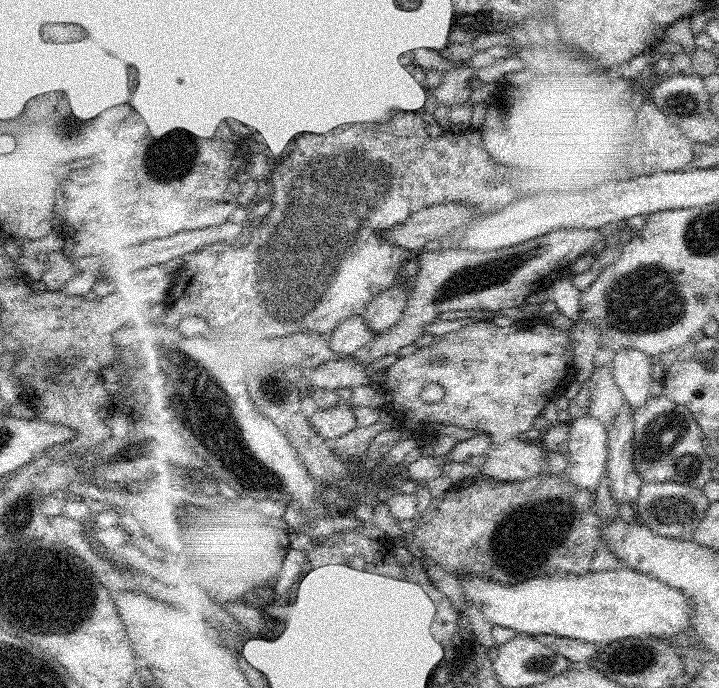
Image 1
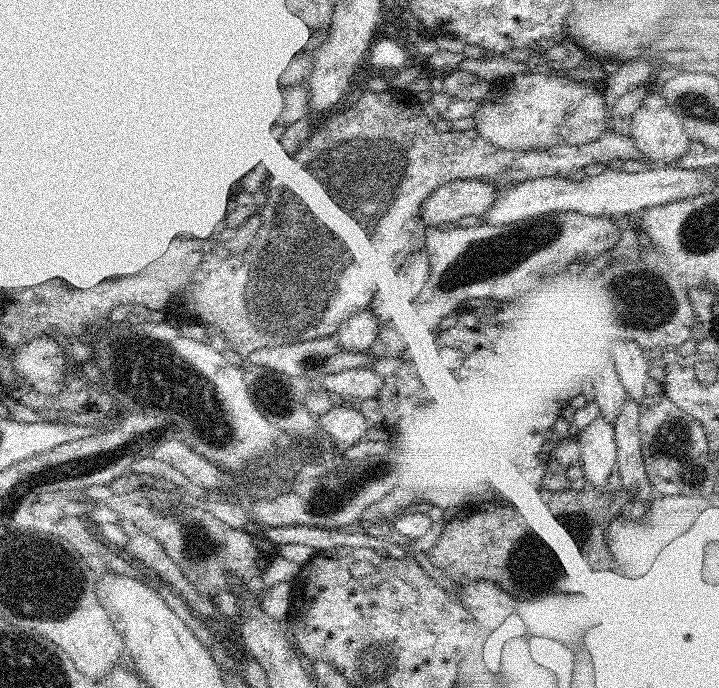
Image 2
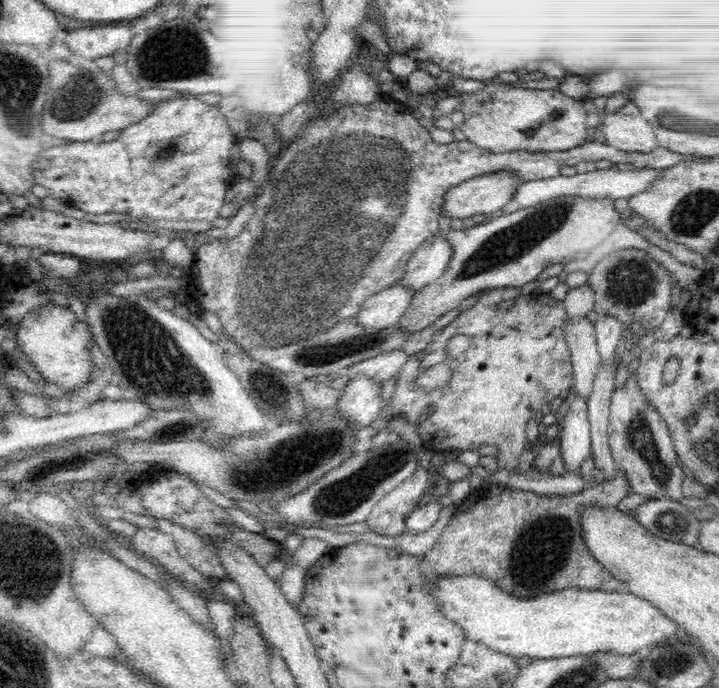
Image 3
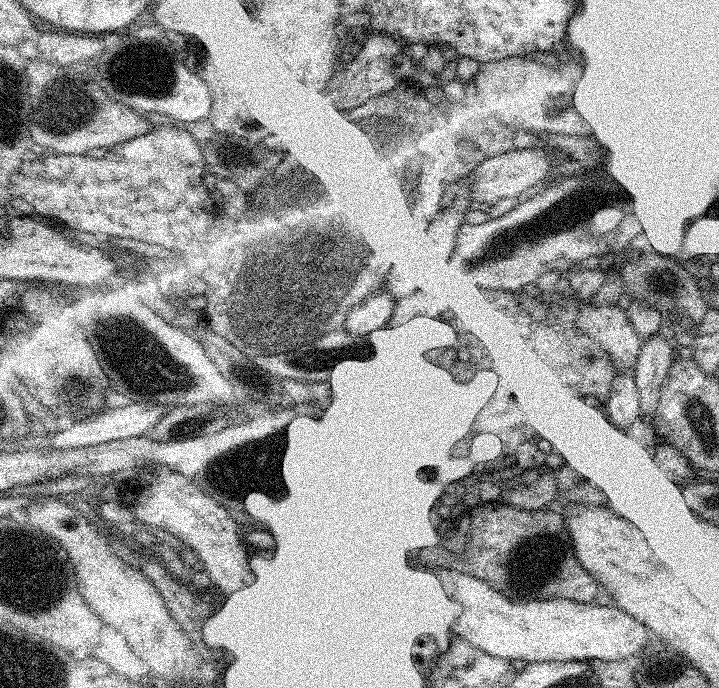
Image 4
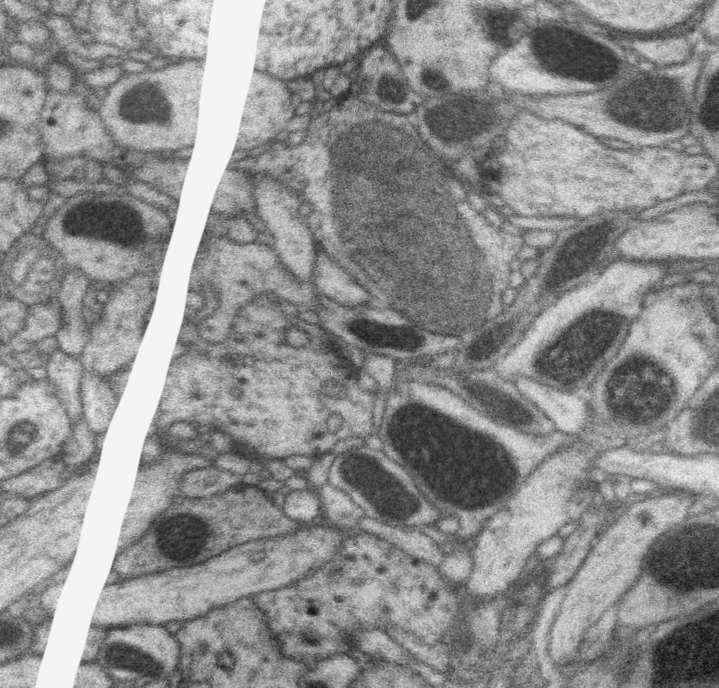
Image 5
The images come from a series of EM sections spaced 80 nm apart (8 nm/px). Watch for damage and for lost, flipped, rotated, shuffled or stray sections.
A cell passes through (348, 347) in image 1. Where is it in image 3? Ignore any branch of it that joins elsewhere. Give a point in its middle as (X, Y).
(383, 310)

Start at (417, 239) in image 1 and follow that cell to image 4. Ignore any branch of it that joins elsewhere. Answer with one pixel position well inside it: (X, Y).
(505, 177)

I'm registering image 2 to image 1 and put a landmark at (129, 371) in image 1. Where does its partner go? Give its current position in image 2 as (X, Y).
(115, 367)

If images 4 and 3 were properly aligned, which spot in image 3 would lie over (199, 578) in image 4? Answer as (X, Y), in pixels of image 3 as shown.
(205, 571)

